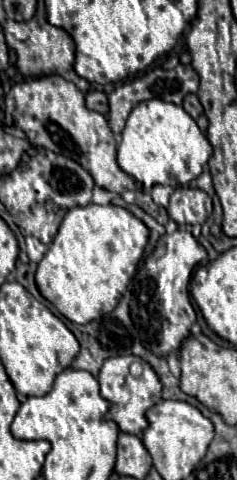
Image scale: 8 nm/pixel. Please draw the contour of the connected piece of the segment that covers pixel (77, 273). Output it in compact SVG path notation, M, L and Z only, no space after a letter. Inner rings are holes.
M117 205L73 207L41 259L35 283L41 295L73 323L89 323L111 313L137 272L149 239L149 229L131 211Z

